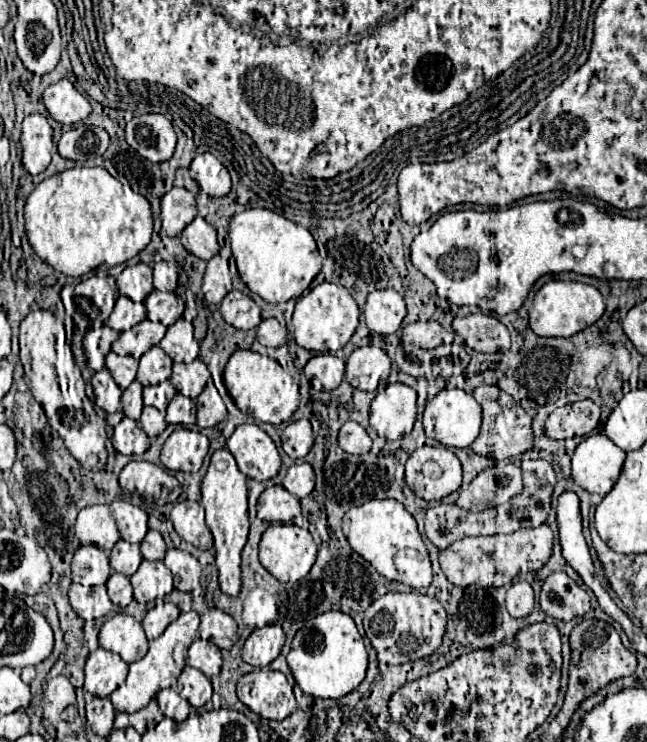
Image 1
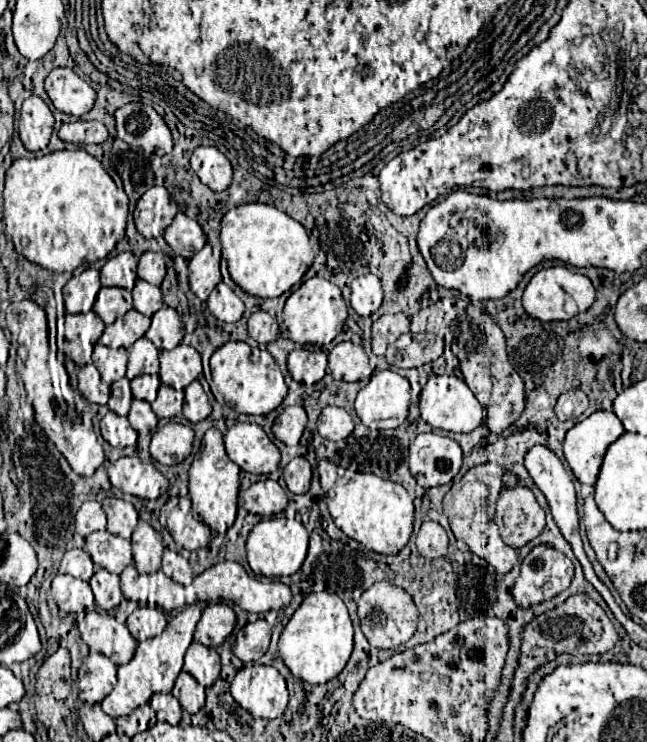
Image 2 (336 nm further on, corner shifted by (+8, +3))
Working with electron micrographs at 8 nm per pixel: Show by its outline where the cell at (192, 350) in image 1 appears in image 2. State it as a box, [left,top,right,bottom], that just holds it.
[146,308,184,350]

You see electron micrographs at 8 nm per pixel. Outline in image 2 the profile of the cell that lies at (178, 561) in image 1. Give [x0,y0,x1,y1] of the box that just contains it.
[160,548,194,584]

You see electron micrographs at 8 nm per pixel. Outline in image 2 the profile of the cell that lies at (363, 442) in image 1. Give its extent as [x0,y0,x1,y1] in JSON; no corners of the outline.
[318,406,354,440]

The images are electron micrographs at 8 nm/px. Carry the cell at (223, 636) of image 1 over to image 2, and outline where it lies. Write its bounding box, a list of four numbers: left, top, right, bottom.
[194,604,236,648]

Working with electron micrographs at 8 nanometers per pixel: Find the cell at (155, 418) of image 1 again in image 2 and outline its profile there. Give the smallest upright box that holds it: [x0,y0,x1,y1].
[128,400,158,460]

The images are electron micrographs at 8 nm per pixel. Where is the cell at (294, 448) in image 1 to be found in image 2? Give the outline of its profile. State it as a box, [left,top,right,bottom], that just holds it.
[272,406,306,446]

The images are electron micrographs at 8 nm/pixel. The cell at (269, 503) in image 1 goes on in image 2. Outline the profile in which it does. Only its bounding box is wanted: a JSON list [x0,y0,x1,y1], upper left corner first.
[244,478,288,516]

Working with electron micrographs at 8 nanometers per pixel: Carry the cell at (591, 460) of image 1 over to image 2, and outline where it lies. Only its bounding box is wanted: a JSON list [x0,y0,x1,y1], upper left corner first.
[564,410,624,486]

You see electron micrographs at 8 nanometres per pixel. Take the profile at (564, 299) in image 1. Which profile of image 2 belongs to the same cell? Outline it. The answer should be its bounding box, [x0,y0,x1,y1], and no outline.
[522,266,594,322]

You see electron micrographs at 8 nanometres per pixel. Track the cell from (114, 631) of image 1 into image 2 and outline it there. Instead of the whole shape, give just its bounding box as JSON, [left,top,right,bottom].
[80,612,138,664]

